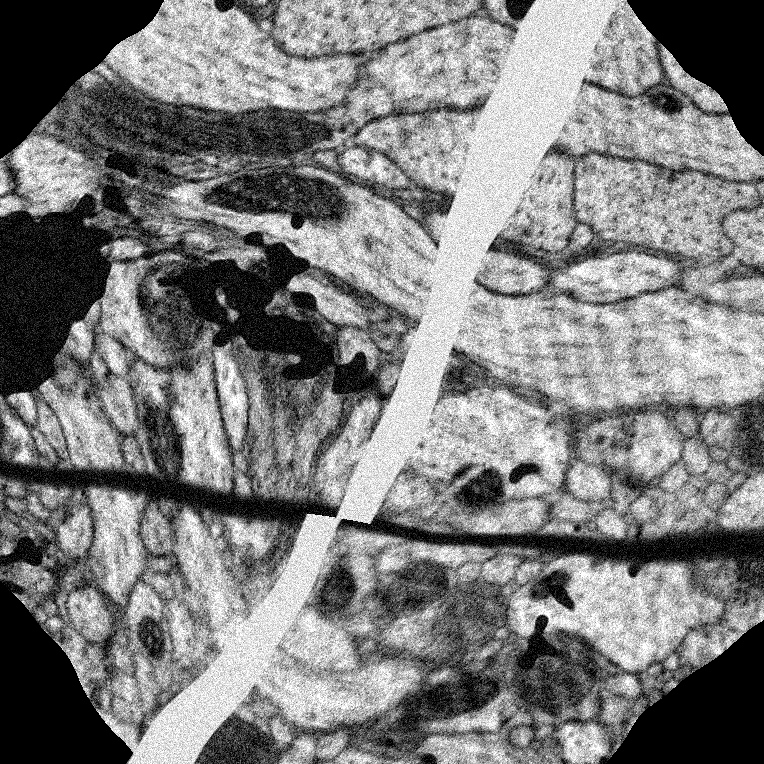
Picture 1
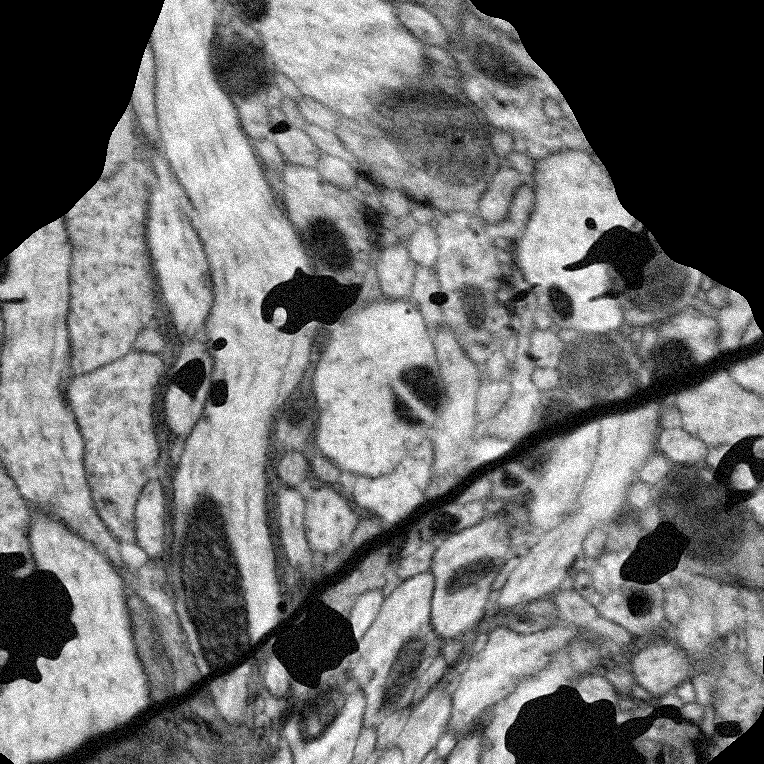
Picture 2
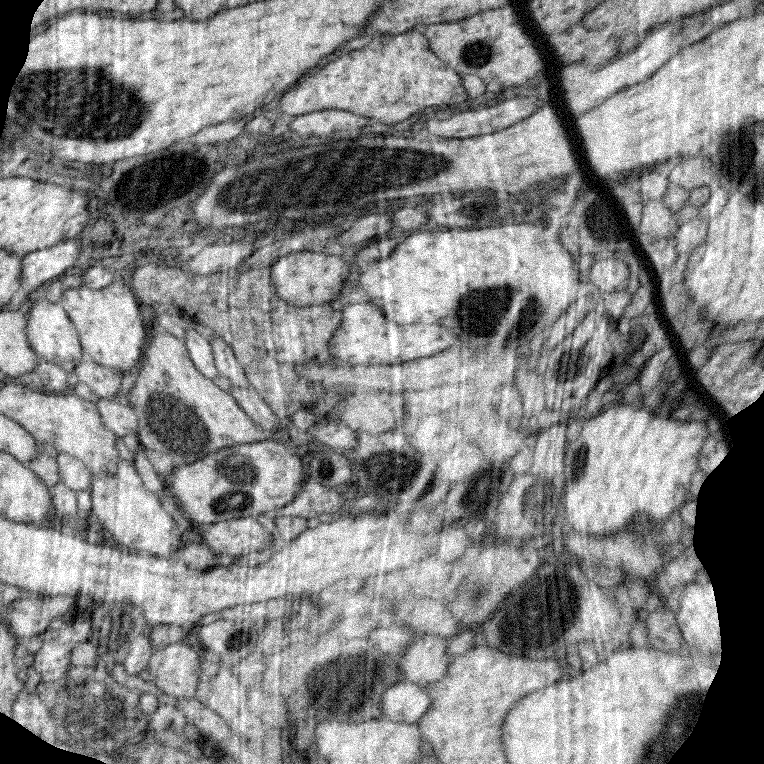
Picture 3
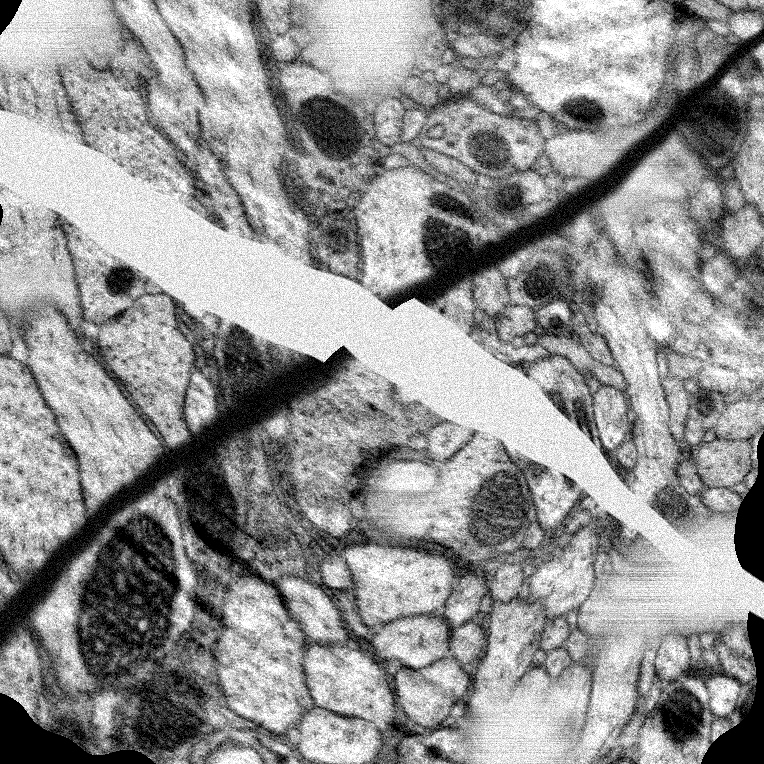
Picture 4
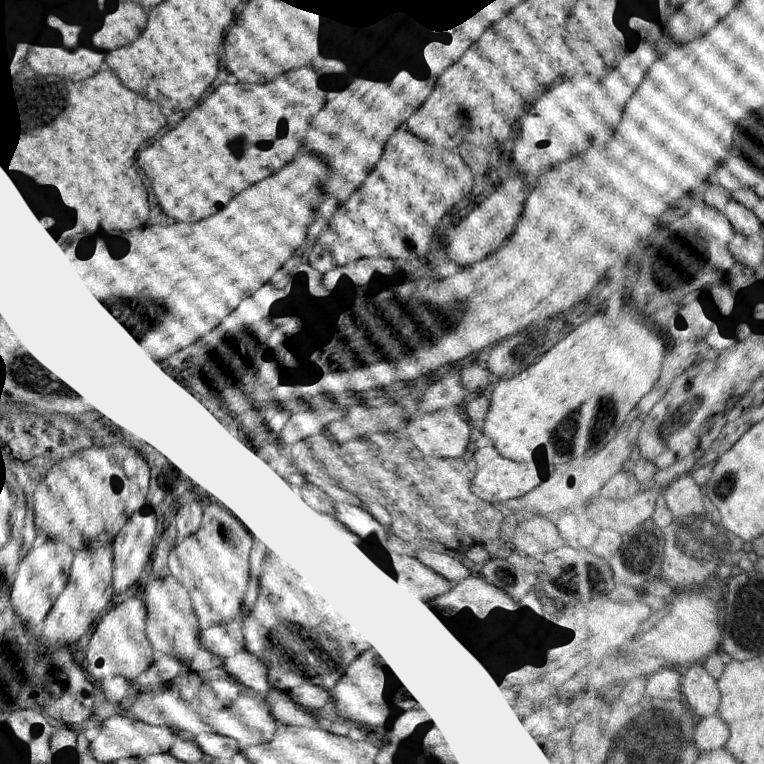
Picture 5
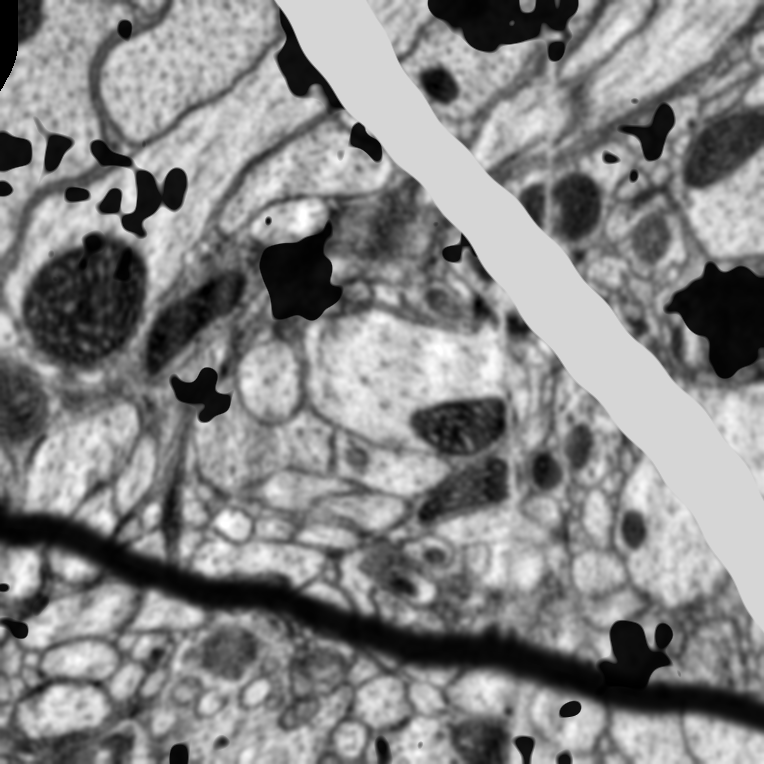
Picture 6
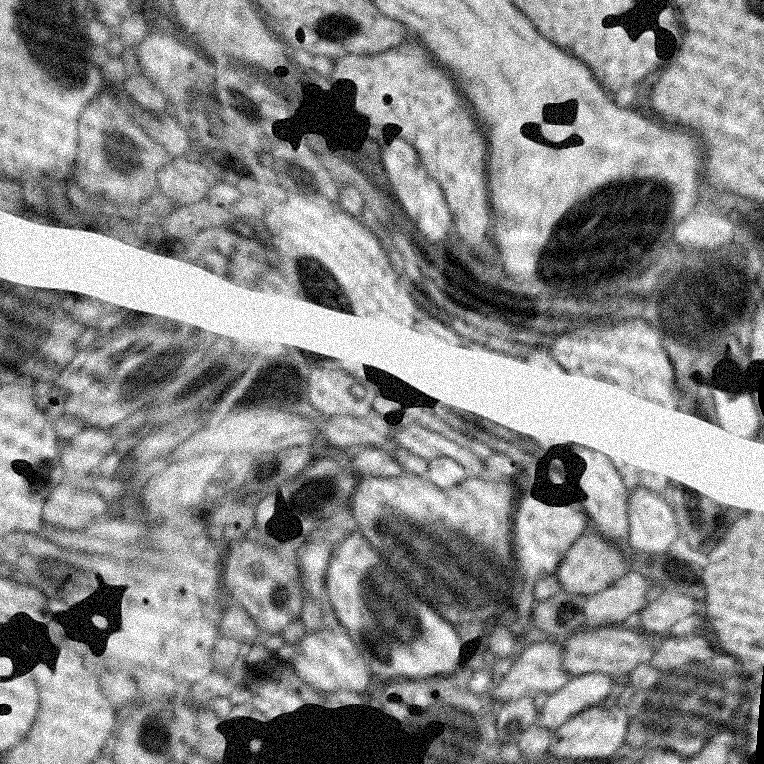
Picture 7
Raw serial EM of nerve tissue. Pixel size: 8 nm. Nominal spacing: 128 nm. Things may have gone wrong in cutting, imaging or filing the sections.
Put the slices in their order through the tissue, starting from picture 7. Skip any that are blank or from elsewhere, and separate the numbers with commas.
7, 6, 4, 3, 5, 2, 1

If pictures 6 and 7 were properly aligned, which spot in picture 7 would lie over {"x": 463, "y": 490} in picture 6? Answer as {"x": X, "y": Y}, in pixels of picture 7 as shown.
{"x": 289, "y": 391}

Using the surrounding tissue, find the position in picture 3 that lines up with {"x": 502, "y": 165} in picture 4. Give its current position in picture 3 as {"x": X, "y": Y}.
{"x": 551, "y": 378}

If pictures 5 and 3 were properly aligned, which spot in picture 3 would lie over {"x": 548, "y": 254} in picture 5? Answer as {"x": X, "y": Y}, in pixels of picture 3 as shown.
{"x": 509, "y": 162}

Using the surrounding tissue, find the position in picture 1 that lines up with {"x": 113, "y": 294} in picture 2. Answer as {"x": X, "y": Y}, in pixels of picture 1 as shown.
{"x": 631, "y": 207}

